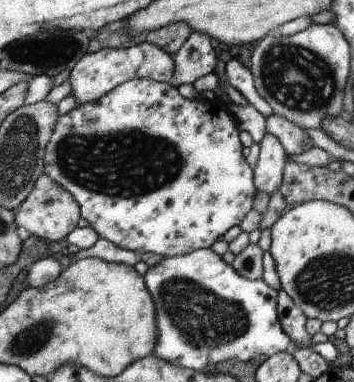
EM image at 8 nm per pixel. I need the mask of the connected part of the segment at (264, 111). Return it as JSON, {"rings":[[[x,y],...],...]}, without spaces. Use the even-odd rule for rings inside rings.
{"rings":[[[237,59],[229,60],[225,65],[225,74],[231,87],[245,96],[248,103],[253,105],[263,117],[273,115],[271,105],[267,104],[254,87],[251,71]]]}

